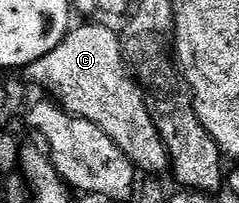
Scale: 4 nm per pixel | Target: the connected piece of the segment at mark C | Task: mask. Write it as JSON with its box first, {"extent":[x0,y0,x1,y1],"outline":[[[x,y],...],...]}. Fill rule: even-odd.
{"extent":[28,21,170,172],"outline":[[[96,21],[85,22],[88,23],[85,27],[73,26],[52,52],[28,65],[28,79],[42,90],[49,91],[52,94],[49,96],[69,115],[90,121],[90,125],[98,125],[98,129],[102,129],[102,133],[126,153],[137,172],[167,172],[170,167],[168,150],[158,129],[154,129],[154,121],[150,121],[144,92],[124,64],[120,35],[92,22]]]}

